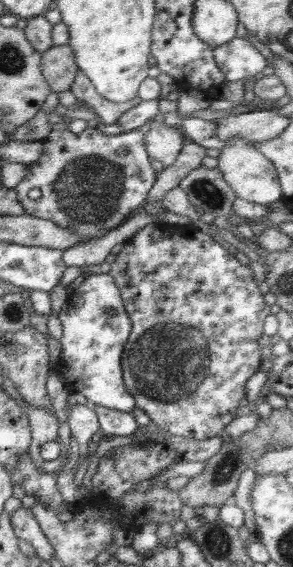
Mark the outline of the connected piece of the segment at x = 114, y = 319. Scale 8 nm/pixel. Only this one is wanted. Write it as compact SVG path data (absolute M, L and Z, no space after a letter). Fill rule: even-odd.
M109 273L90 274L79 287L68 293L66 303L57 315L64 332L60 340L62 354L56 371L64 378L69 392L82 393L91 405L132 413L137 406L124 386L121 367L132 323L114 278ZM108 307L113 307L114 315L108 315Z

